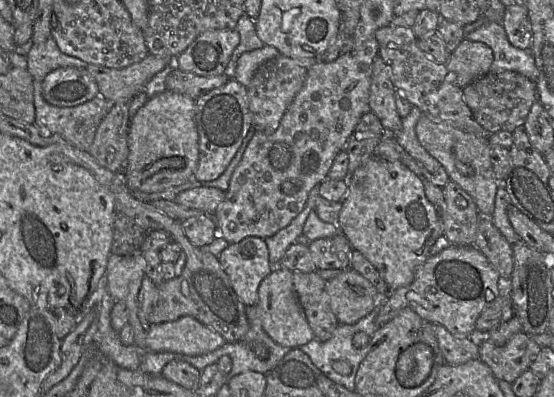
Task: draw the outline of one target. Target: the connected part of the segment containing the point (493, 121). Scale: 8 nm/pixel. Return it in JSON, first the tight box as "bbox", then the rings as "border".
{"bbox":[463,71,538,134],"border":[[[515,71],[488,73],[463,88],[463,98],[474,119],[488,134],[498,131],[514,132],[524,127],[532,105],[538,100],[536,82]]]}

